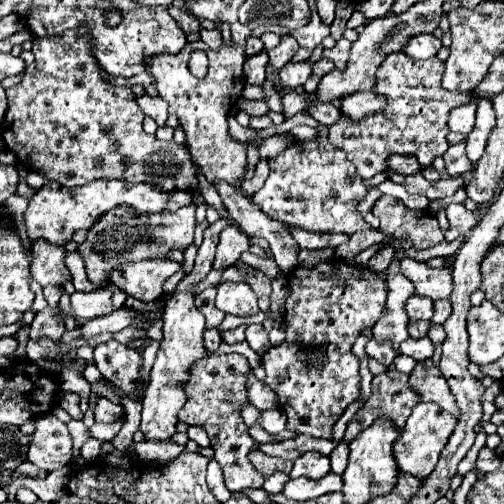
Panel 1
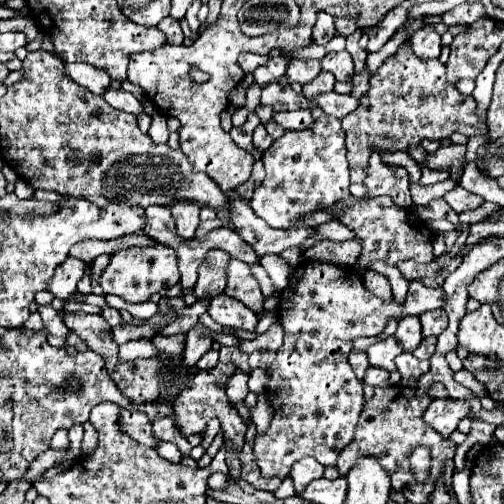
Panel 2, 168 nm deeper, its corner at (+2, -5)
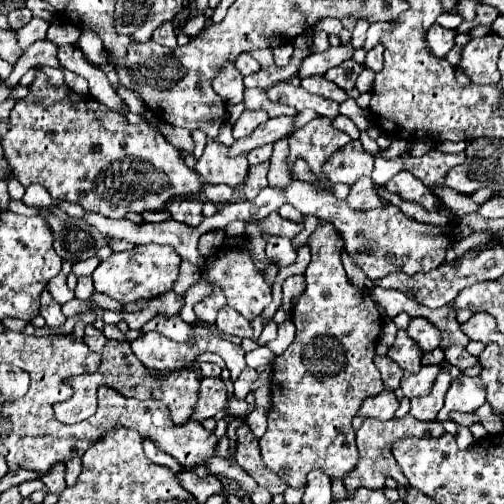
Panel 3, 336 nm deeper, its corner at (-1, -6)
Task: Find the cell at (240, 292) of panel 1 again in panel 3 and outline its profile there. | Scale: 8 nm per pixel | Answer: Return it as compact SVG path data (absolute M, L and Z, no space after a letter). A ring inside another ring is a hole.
M225 306L225 308L219 310L217 328L223 334L231 334L231 336L239 336L239 338L251 338L253 336L249 320L245 320L243 316L239 316L239 312L233 310L233 308L229 308L229 306Z

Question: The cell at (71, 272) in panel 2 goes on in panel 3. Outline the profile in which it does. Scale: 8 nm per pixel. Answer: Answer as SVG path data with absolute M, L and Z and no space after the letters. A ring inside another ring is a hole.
M95 256L95 258L89 258L89 260L83 260L83 262L75 262L73 264L73 274L75 276L91 276L93 274L93 270L99 266L99 258Z

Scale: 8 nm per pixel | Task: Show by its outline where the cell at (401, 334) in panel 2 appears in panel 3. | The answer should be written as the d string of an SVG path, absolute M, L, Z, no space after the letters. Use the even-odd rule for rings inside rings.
M405 330L397 332L397 340L389 350L389 358L393 362L397 362L403 370L415 374L421 370L421 356L423 352L419 350L419 346L409 338L409 334L405 334Z

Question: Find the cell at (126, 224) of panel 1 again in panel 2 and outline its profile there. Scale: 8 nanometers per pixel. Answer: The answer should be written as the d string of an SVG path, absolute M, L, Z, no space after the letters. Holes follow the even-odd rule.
M178 201L178 203L170 205L170 210L175 220L176 233L180 233L180 237L192 239L196 233L196 227L200 223L200 219L198 219L200 207L194 202Z

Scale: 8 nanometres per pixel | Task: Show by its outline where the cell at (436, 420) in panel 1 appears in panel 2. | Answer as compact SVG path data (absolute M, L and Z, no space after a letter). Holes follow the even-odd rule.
M434 399L430 407L424 411L424 423L434 427L442 437L450 437L450 433L458 427L460 419L468 415L468 405L460 399Z

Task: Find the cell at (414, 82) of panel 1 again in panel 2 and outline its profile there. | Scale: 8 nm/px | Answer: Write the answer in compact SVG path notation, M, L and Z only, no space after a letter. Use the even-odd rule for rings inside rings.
M396 53L388 57L372 75L370 89L360 99L360 107L342 119L342 129L346 131L350 181L364 181L372 151L378 151L380 155L408 151L424 139L440 141L452 133L462 133L468 137L486 135L486 119L476 117L474 109L474 97L466 97L446 83L446 67L438 59L422 61L414 53Z

